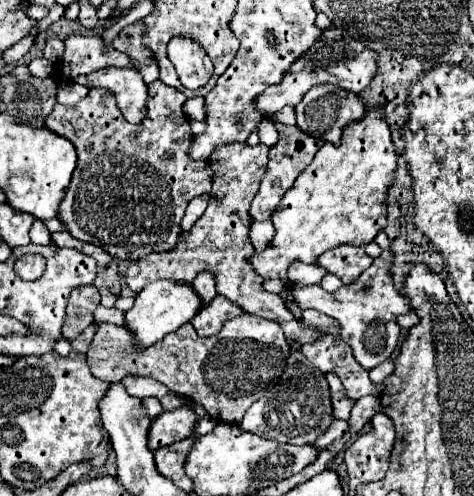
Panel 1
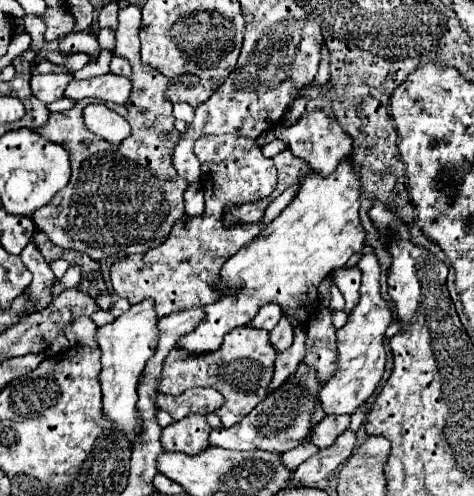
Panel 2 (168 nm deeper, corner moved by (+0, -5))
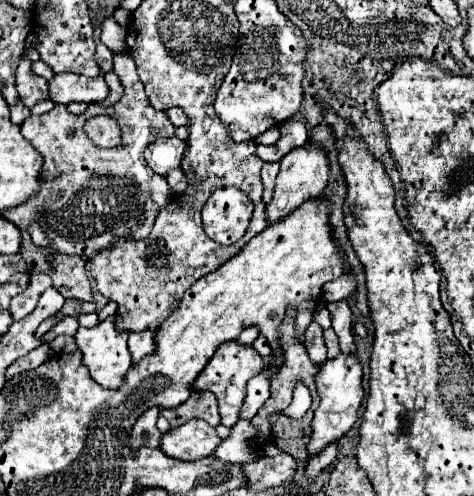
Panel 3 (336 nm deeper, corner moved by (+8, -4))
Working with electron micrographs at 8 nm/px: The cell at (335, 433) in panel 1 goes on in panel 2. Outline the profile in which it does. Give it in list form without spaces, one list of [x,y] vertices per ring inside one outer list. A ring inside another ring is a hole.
[[[306,442],[306,444],[300,444],[300,446],[292,448],[292,450],[288,450],[286,454],[282,454],[280,460],[284,462],[284,466],[288,466],[288,470],[296,470],[304,460],[314,456],[316,452],[318,452],[318,448],[312,442]]]

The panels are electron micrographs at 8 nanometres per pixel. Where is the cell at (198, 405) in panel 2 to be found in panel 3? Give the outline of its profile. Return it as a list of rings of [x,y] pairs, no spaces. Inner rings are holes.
[[[192,391],[192,395],[182,405],[174,409],[160,409],[160,415],[164,415],[172,427],[178,427],[188,419],[204,419],[214,427],[220,423],[218,401],[210,391]]]

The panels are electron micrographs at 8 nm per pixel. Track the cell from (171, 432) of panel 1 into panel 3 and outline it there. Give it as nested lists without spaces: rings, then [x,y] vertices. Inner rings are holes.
[[[190,419],[188,423],[164,433],[160,449],[174,459],[196,461],[212,455],[220,441],[222,439],[212,425],[202,419]]]

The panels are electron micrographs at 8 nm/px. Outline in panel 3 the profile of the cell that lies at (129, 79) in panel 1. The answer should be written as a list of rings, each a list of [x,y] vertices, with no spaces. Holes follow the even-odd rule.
[[[60,73],[54,75],[50,81],[50,99],[54,103],[92,103],[92,101],[104,101],[110,93],[106,81],[102,75],[98,77],[86,77],[76,73]]]

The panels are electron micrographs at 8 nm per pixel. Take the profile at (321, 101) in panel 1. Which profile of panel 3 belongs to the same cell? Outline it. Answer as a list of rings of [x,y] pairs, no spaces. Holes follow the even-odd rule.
[[[306,143],[302,147],[290,149],[282,159],[280,159],[280,173],[276,177],[276,189],[272,203],[268,205],[268,223],[278,221],[298,205],[302,205],[306,199],[318,197],[330,177],[330,163],[328,163],[328,151],[320,143]]]

